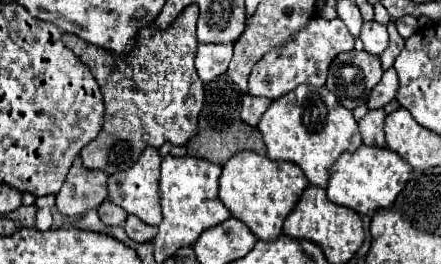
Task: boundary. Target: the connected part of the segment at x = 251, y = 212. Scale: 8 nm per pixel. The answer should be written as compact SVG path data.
M241 151L223 165L219 179L219 197L231 215L243 221L257 239L273 241L281 235L285 217L297 205L309 181L303 171L289 161L271 161L253 151Z

